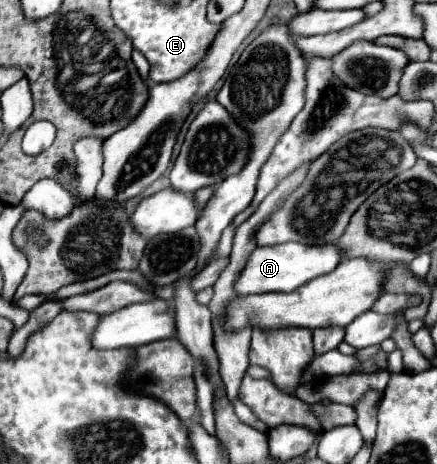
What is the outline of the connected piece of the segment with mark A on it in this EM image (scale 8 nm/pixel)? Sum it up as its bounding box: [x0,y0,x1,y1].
[234,243,342,295]

